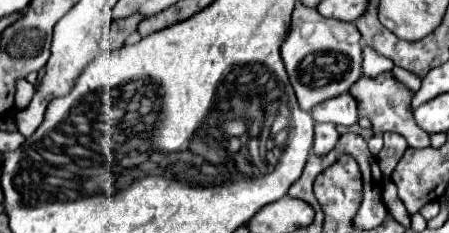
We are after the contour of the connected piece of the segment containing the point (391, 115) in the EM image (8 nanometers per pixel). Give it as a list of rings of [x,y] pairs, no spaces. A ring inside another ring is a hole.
[[[381,73],[375,79],[361,77],[349,93],[357,99],[359,103],[359,115],[367,117],[373,123],[375,133],[385,133],[385,131],[395,131],[403,135],[409,143],[409,147],[429,147],[429,135],[415,123],[409,101],[411,101],[411,91],[405,85],[399,85],[389,73]]]

